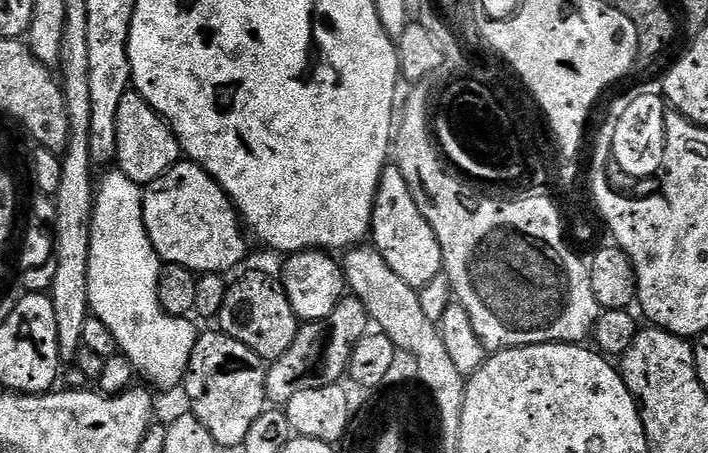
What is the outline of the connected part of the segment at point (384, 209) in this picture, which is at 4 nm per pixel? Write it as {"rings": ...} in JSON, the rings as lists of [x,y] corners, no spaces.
{"rings":[[[394,162],[385,164],[376,187],[370,244],[378,254],[382,254],[382,258],[386,258],[386,266],[390,266],[390,270],[394,270],[394,274],[398,274],[398,278],[402,278],[402,282],[406,282],[406,286],[411,288],[417,290],[424,288],[444,271],[444,248],[438,242],[426,214],[418,210],[418,202],[414,202],[414,194],[410,194],[410,186],[406,186],[406,178]]]}

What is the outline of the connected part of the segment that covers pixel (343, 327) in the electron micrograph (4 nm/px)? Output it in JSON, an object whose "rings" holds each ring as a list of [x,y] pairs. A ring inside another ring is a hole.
{"rings":[[[348,294],[340,305],[324,320],[305,323],[294,338],[294,346],[282,354],[280,360],[267,365],[266,394],[276,406],[286,406],[294,394],[301,390],[324,388],[328,384],[338,384],[345,379],[351,354],[358,342],[370,332],[368,312],[362,302]]]}

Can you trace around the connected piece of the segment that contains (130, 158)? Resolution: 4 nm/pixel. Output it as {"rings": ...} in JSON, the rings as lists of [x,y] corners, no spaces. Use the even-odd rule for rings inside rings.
{"rings":[[[130,90],[122,94],[122,103],[118,106],[116,123],[116,159],[119,171],[126,174],[134,183],[147,186],[153,184],[159,176],[165,176],[170,169],[181,163],[180,143],[164,117],[157,114],[140,93]]]}

